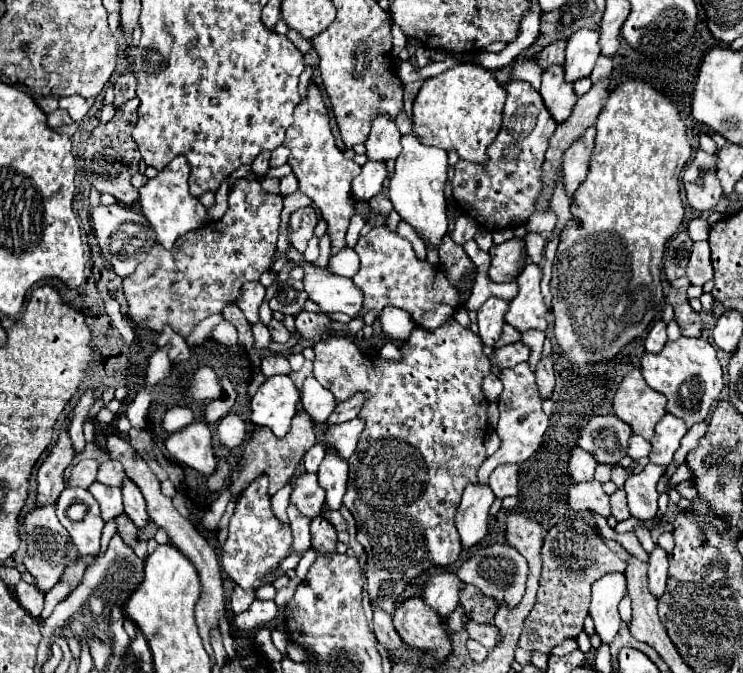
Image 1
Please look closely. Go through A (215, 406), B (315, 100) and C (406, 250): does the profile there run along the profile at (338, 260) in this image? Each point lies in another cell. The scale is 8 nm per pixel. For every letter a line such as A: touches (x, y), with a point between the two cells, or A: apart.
A: apart
B: touches (338, 250)
C: touches (359, 262)

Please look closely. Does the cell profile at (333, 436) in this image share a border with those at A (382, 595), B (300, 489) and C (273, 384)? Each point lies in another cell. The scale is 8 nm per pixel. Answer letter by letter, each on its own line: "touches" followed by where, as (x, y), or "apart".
A: touches (360, 434)
B: apart
C: apart

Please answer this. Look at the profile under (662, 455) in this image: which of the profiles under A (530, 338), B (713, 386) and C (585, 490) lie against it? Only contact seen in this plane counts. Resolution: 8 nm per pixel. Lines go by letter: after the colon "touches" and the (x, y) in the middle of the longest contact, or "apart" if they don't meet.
A: apart
B: touches (678, 417)
C: apart

